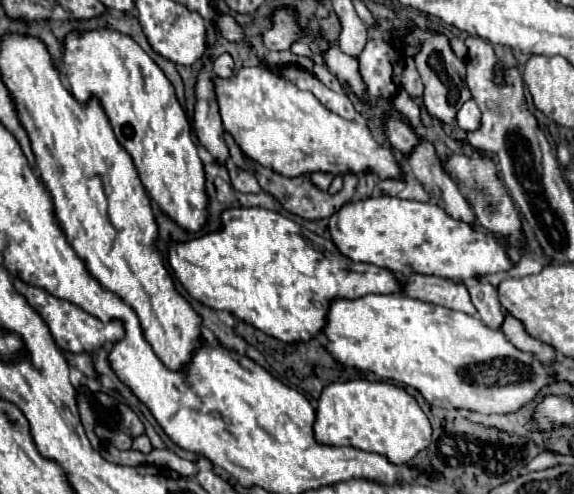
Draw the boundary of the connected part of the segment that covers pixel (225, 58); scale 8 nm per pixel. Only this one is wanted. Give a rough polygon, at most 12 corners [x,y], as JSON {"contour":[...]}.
{"contour":[[230,54],[214,60],[212,68],[218,78],[232,78],[234,62]]}

